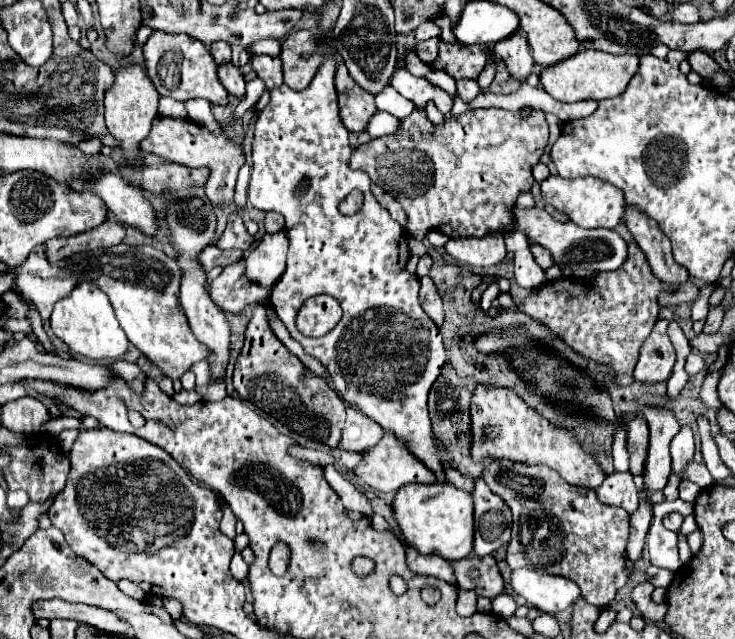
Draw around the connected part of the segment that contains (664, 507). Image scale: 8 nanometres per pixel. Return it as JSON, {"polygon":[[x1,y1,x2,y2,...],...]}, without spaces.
{"polygon":[[680,498,674,502,656,504,652,528,648,532,648,544,650,544,650,560,654,566,678,572,682,568,680,556,678,556,678,534,662,526,662,516,672,510,692,510,692,504]]}

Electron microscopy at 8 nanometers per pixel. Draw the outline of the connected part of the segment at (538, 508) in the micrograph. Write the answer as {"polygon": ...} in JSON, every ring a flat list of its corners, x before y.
{"polygon":[[486,460,484,462,484,480,492,492,500,494,504,502,512,508,512,540,508,546,506,562,512,570,516,568,532,568,536,572,548,572,552,576,562,576,578,584,582,598,588,604,608,606,618,588,622,588,630,572,626,568,626,540,628,540,628,526,630,514,624,508,606,506,596,498,592,488,582,488,568,484,556,470,548,466,528,466,512,460]]}

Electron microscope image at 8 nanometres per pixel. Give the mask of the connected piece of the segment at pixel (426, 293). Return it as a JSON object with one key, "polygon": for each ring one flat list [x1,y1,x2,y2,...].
{"polygon":[[424,276,420,278,420,302,422,302,422,308,424,312,432,318,432,322,436,326,442,326,444,322,444,310,442,310,442,300,440,300,440,294,432,282,430,276]]}

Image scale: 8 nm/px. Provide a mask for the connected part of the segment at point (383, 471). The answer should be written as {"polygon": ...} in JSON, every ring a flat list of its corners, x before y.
{"polygon":[[386,432,384,440,380,440,380,444,376,444,376,446,360,452,360,454,362,454,362,460,356,464,354,474,364,484,368,484,374,490,380,490,380,492,396,492,400,486,410,484,410,482,430,484,430,482,436,480,434,472,430,472,430,468,426,468,424,464,420,464,420,460,392,432]]}

